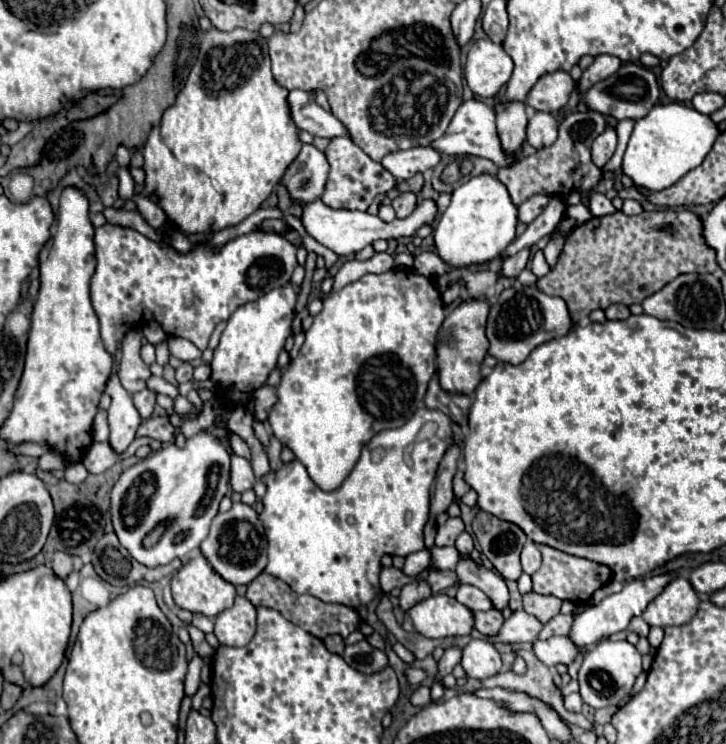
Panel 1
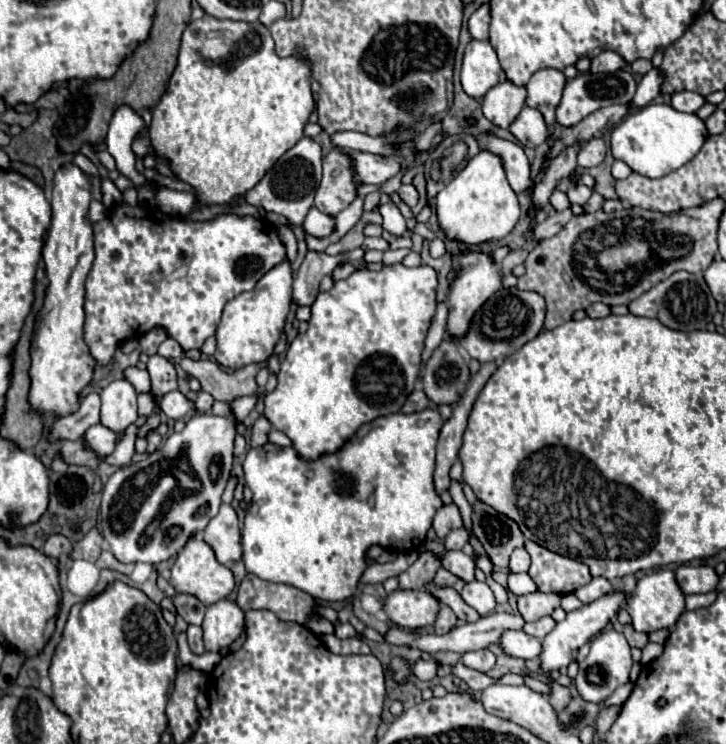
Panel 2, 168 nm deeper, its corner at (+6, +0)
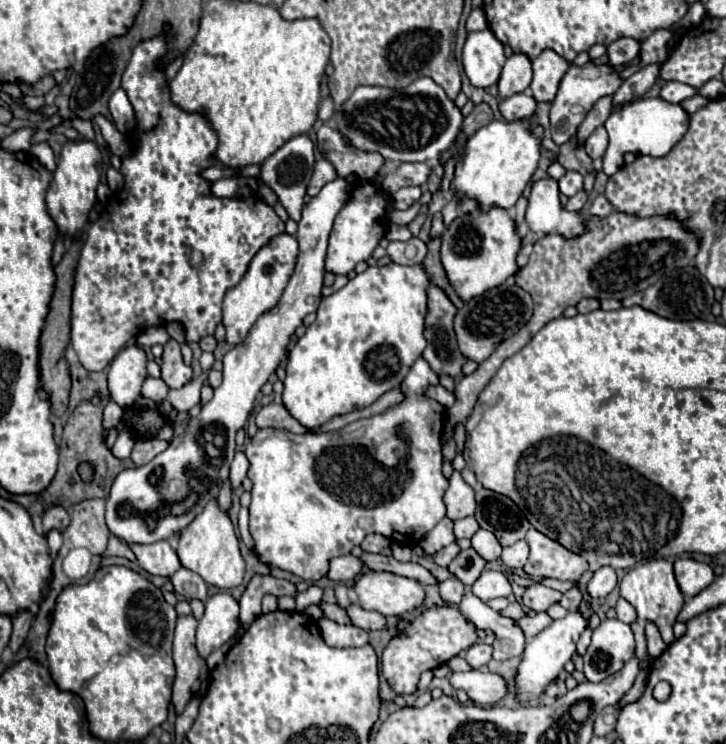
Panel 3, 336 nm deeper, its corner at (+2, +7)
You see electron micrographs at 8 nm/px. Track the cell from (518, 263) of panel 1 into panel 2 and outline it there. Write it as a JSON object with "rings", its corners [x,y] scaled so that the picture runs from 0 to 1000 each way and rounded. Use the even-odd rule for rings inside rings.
{"rings":[[[780,280],[780,282],[774,282],[774,285],[763,285],[763,288],[760,288],[758,293],[752,293],[749,298],[736,301],[736,315],[738,315],[738,320],[747,323],[747,320],[758,320],[758,317],[769,315],[769,309],[771,309],[788,290],[791,290],[791,288],[788,288],[788,280]]]}

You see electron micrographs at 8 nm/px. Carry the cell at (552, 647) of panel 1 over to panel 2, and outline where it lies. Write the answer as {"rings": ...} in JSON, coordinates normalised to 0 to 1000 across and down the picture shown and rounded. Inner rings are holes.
{"rings":[[[697,847],[689,855],[689,871],[697,882],[705,884],[719,884],[719,887],[730,887],[730,884],[741,884],[747,868],[738,858],[722,852],[719,847]]]}

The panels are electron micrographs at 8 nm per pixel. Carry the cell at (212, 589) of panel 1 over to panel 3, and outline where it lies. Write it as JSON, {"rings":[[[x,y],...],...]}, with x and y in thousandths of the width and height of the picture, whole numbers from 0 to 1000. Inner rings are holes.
{"rings":[[[289,673],[289,679],[284,679],[281,687],[248,716],[245,749],[251,762],[273,770],[287,786],[300,792],[322,792],[333,784],[336,751],[328,738],[328,724],[322,719],[317,695],[300,684],[298,673]]]}

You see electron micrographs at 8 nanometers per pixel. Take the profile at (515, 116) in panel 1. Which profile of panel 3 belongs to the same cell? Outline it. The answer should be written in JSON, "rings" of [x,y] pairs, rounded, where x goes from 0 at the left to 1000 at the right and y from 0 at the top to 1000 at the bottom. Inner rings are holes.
{"rings":[[[708,71],[697,79],[691,101],[686,106],[686,133],[705,130],[727,120],[733,109],[733,85],[725,74]]]}

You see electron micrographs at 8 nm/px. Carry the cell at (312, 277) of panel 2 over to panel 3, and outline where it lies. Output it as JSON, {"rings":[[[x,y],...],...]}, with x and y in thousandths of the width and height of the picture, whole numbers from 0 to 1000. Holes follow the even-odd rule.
{"rings":[[[466,238],[466,243],[446,249],[438,265],[430,265],[430,270],[421,273],[408,313],[413,329],[408,362],[394,383],[386,407],[350,434],[342,453],[331,464],[320,466],[311,474],[306,517],[295,523],[295,534],[278,547],[275,558],[262,563],[253,582],[242,585],[231,595],[231,603],[215,612],[207,622],[171,630],[160,638],[146,671],[146,706],[152,716],[160,719],[168,730],[207,733],[226,727],[237,716],[256,711],[267,700],[267,695],[278,690],[284,676],[300,668],[300,660],[314,641],[314,630],[325,609],[325,579],[339,571],[358,520],[394,480],[399,450],[410,437],[416,437],[416,429],[424,421],[438,415],[444,405],[452,319],[463,289],[479,267],[482,249]]]}

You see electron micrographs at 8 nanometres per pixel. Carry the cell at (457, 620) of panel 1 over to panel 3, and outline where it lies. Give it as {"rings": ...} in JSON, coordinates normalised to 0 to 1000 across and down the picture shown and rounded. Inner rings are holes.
{"rings":[[[501,770],[488,786],[493,810],[501,819],[521,821],[526,827],[559,827],[581,816],[584,792],[576,781],[548,776],[543,770]]]}

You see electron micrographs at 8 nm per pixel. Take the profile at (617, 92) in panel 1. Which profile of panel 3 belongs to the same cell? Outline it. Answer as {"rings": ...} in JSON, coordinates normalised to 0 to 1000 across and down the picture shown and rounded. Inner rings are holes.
{"rings":[[[810,82],[804,90],[785,87],[785,93],[780,95],[780,101],[771,109],[771,120],[769,120],[766,133],[760,136],[760,147],[758,147],[760,187],[769,195],[788,187],[793,181],[796,168],[804,163],[807,152],[824,138],[824,133],[846,128],[857,117],[857,112],[860,112],[860,106],[854,103],[854,95],[848,90],[843,90],[843,87],[837,87],[837,85]]]}

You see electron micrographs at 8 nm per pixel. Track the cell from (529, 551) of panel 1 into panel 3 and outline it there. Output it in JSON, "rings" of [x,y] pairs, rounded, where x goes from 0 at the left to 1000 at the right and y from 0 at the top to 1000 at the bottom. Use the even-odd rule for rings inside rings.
{"rings":[[[713,727],[705,735],[697,735],[691,741],[691,754],[702,765],[719,765],[727,754],[727,733],[725,727]]]}

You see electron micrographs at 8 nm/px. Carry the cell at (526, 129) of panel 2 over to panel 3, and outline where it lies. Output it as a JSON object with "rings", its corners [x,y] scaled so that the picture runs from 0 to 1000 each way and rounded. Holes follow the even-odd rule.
{"rings":[[[711,125],[697,136],[689,136],[689,152],[697,163],[730,163],[738,152],[738,136],[727,125]]]}

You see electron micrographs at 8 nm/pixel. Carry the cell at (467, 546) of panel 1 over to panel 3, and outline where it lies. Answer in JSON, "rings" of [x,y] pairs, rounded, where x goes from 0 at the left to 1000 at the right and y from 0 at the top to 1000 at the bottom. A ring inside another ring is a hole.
{"rings":[[[639,695],[639,698],[631,698],[625,703],[625,719],[628,719],[628,724],[650,722],[656,714],[658,714],[658,703],[656,703],[653,695]]]}

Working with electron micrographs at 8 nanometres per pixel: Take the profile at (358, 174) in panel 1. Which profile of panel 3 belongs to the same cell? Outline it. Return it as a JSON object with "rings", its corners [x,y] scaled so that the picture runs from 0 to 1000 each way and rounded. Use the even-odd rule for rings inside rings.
{"rings":[[[441,206],[438,214],[435,214],[433,235],[430,235],[427,246],[424,246],[424,262],[427,262],[427,265],[435,265],[435,262],[441,259],[441,254],[444,254],[449,246],[460,243],[460,241],[466,241],[460,222],[457,222],[455,216],[449,216],[449,211]]]}

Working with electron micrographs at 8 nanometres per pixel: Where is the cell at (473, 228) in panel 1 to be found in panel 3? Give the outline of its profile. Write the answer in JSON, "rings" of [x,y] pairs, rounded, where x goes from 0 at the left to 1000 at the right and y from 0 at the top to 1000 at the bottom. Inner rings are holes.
{"rings":[[[678,163],[664,171],[639,198],[636,211],[628,219],[623,251],[639,267],[658,270],[658,284],[669,286],[680,278],[705,281],[711,270],[719,265],[725,249],[733,241],[733,233],[744,214],[744,184],[747,173],[733,165],[719,163]]]}

